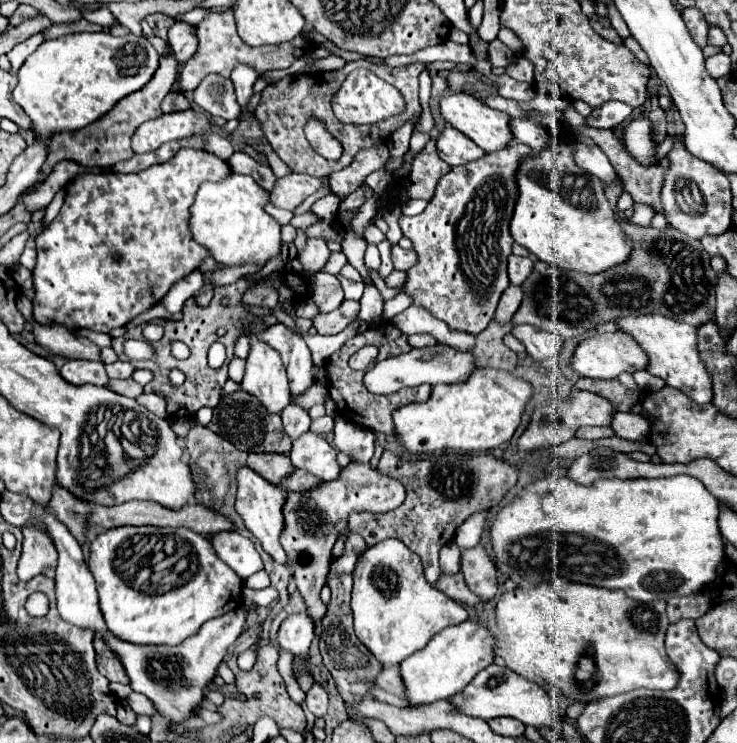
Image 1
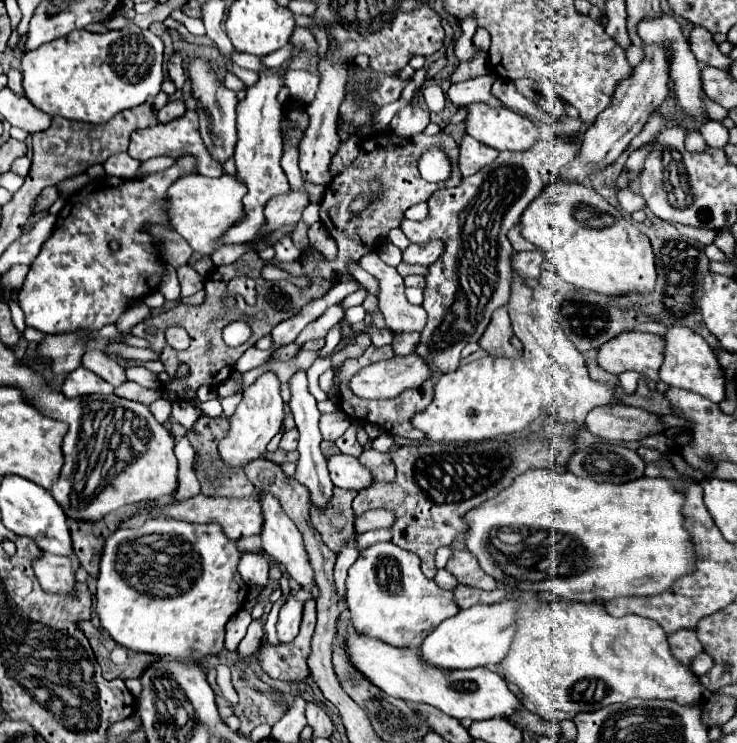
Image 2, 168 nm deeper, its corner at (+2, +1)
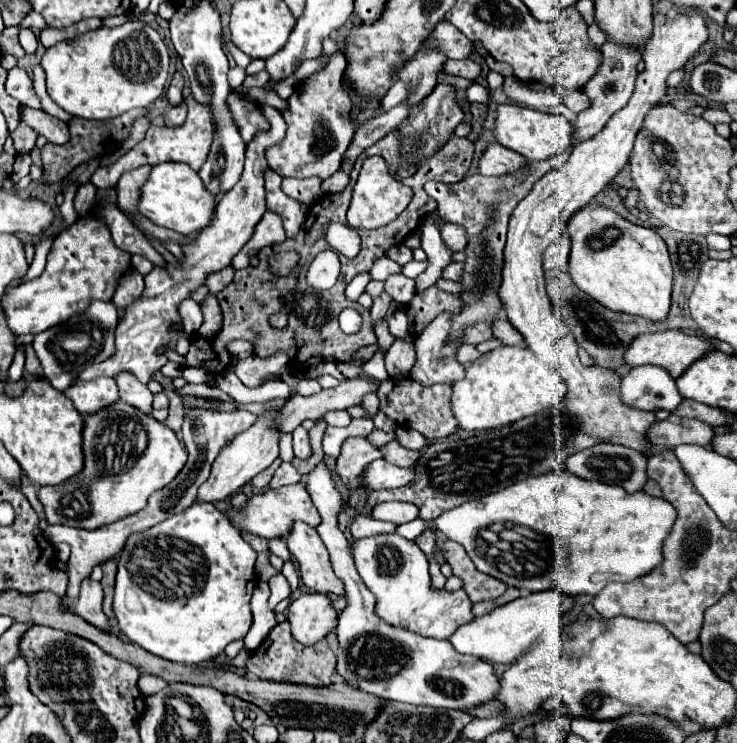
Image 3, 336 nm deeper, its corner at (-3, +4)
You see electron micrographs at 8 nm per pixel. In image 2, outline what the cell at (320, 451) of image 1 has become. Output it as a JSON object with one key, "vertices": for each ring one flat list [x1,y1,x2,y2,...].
{"vertices":[[333,455,327,459,327,467,329,467,329,475,331,475,331,481,335,483,335,487,361,491,375,483,371,471,367,467,363,467,357,457]]}

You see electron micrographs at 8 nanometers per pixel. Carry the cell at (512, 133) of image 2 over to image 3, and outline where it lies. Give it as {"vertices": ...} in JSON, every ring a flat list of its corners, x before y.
{"vertices":[[502,104,496,108,494,120,494,138,514,152,522,154,528,160,546,160,550,156,560,154,572,144,572,124,566,122,564,116,558,114,544,114,530,108,522,108,516,104]]}

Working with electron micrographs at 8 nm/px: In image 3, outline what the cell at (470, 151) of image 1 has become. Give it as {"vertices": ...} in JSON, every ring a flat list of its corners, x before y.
{"vertices":[[492,142,484,150,484,154,480,156,478,174,484,174,484,176,502,176,502,174,508,174,508,172,516,172,516,170,520,170,526,164,528,164,528,160,524,156,516,154,514,150,504,148,498,142]]}

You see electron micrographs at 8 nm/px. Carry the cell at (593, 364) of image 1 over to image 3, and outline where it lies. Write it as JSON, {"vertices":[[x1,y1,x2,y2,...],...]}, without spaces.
{"vertices":[[664,330,654,334,640,334,624,352,628,366,654,364,664,366,672,378,678,378,694,360,706,354,712,346,698,336,688,336,680,330]]}

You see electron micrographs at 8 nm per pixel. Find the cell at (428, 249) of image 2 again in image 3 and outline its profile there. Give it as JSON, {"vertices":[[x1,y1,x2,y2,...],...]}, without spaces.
{"vertices":[[442,224,442,242,452,252,458,252,466,246,466,234,462,226,456,224]]}

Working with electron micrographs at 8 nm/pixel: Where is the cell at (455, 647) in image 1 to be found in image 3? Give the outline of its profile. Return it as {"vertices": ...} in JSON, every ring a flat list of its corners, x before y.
{"vertices":[[562,590,530,592,530,594,520,596,504,606,494,608,492,612,488,612,484,616,472,618,472,622,466,622,464,626,460,626,448,638,448,642,460,654,468,654,468,656,474,656,474,658,480,658,486,662,510,664,538,638,538,634,544,628,562,626,562,618,572,608,572,604,574,604,572,596,564,594]]}

